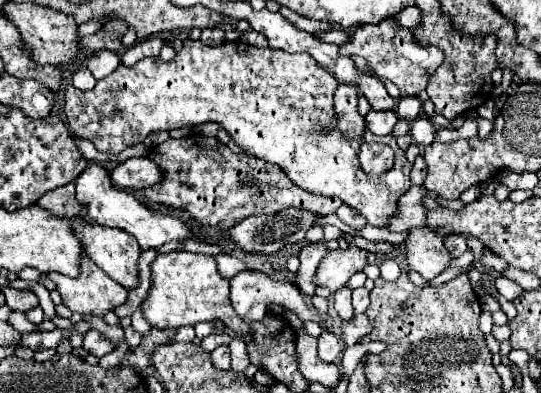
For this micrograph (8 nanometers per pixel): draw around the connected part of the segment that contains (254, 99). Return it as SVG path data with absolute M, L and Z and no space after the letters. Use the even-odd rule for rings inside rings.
M187 39L183 49L177 51L169 63L161 61L159 57L147 57L137 61L133 67L119 65L111 75L97 81L93 91L77 91L71 85L65 87L65 117L75 137L89 139L99 151L109 153L121 153L123 149L141 143L149 133L155 131L195 127L207 121L219 123L243 153L279 165L295 185L309 193L339 197L345 205L359 211L369 225L383 229L389 225L389 219L397 215L397 199L411 187L411 163L391 135L379 137L365 127L361 141L345 139L345 135L337 131L337 117L333 115L333 95L337 85L337 79L319 67L317 61L307 53L291 55L277 49L259 49L243 41L209 47L201 41ZM363 142L389 145L395 151L395 165L379 177L363 173L357 157Z

